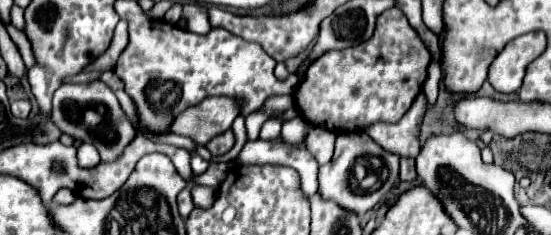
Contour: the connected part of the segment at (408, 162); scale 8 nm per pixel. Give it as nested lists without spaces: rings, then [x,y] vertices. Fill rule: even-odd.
[[[402,158],[400,160],[400,180],[402,182],[416,180],[416,170],[414,170],[414,160],[412,158]]]

